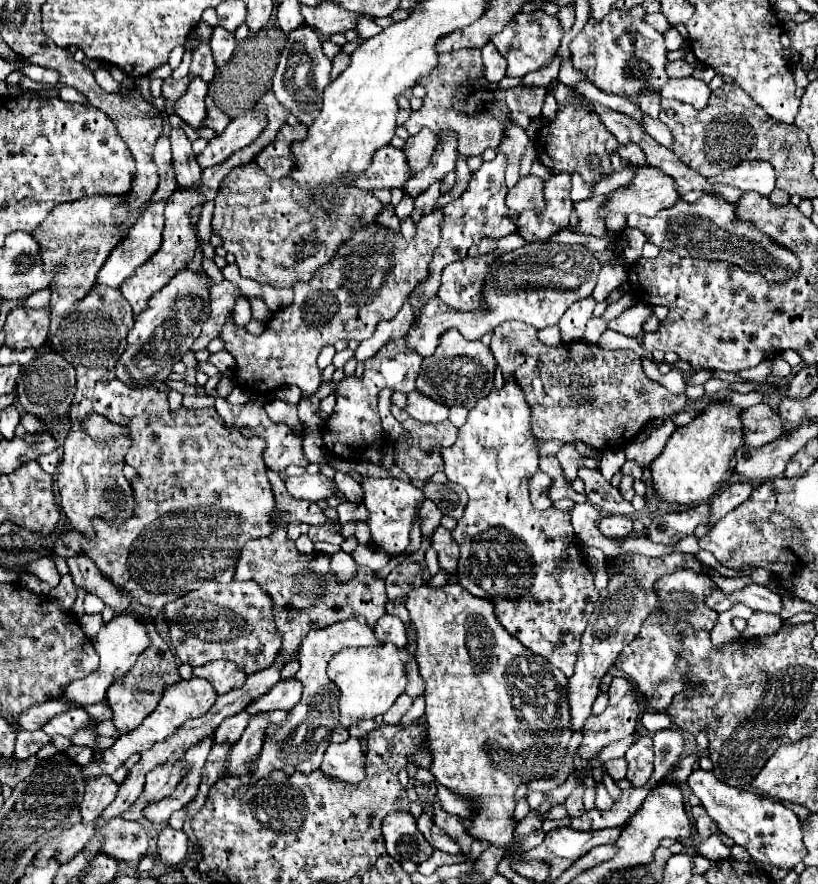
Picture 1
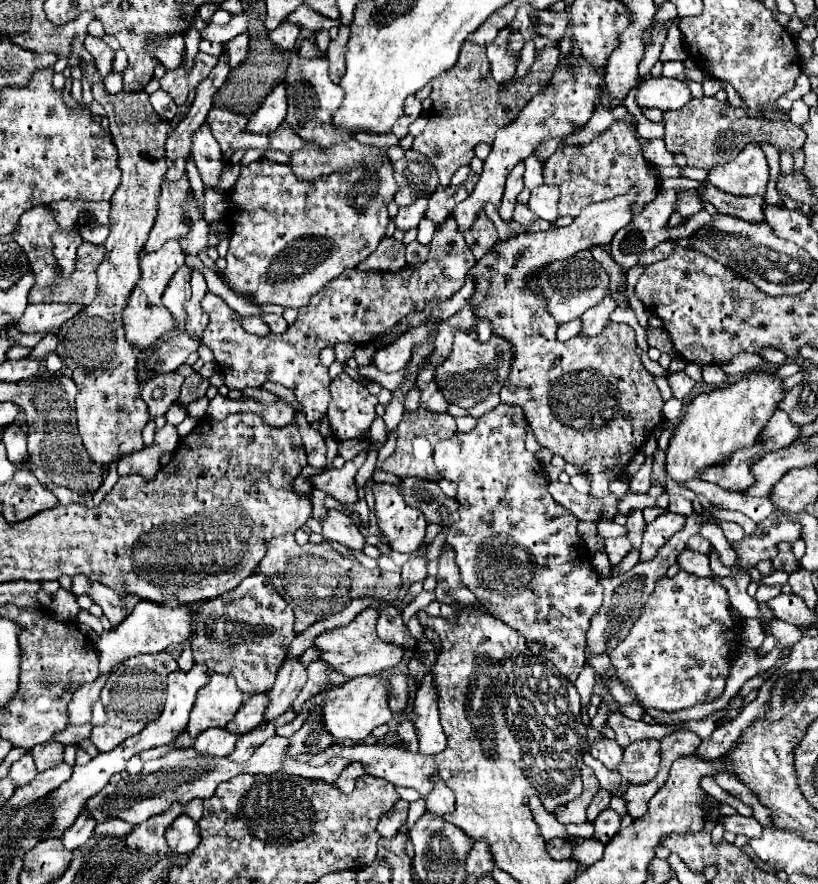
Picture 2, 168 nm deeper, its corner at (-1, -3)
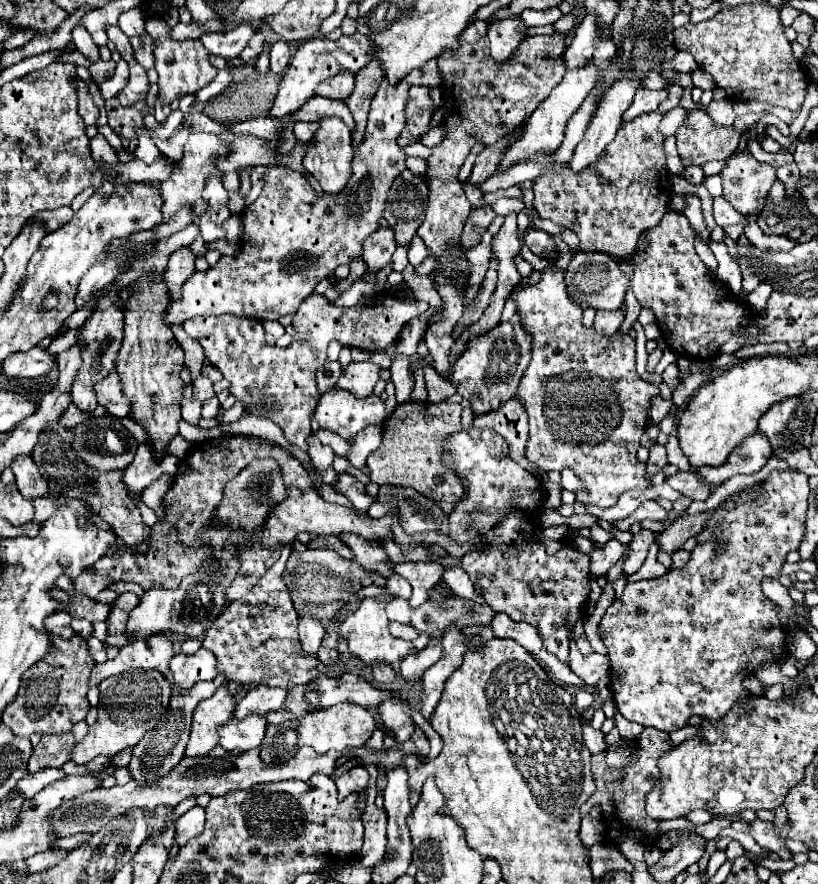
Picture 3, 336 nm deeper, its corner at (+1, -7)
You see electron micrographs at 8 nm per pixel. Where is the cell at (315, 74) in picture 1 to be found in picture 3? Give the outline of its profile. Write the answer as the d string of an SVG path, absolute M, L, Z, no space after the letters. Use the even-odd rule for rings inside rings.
M323 118L319 120L319 126L321 126L319 132L313 136L315 148L311 150L311 154L303 158L303 166L307 168L307 172L311 172L319 180L325 192L341 194L351 178L351 160L353 160L351 130L345 126L341 118Z

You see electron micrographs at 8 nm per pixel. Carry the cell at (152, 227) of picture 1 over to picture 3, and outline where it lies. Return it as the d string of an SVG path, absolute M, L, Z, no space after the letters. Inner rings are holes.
M193 132L189 134L189 140L185 144L185 156L181 162L175 164L173 174L169 180L161 182L161 194L163 194L163 206L161 206L161 214L167 220L167 216L173 216L179 208L191 204L191 208L195 208L195 218L199 218L203 214L203 210L207 208L207 202L203 200L201 192L205 188L205 180L207 176L223 176L223 172L217 170L215 160L217 158L225 158L229 156L229 148L225 144L219 142L219 138L215 134L203 134L203 132Z

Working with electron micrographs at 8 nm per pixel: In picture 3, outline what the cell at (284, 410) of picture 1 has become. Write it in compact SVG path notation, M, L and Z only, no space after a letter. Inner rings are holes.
M311 436L311 440L307 440L309 444L309 458L311 462L315 464L317 472L321 474L323 482L327 484L333 484L337 480L337 472L333 470L333 458L335 458L335 452L329 448L329 446L323 446L317 436Z

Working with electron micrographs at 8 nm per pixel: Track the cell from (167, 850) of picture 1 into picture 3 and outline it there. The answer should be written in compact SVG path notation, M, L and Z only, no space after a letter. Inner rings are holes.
M193 806L189 812L185 812L181 818L177 818L177 822L175 822L177 836L175 836L175 840L181 846L187 844L191 838L195 838L203 832L203 824L205 824L205 808Z

